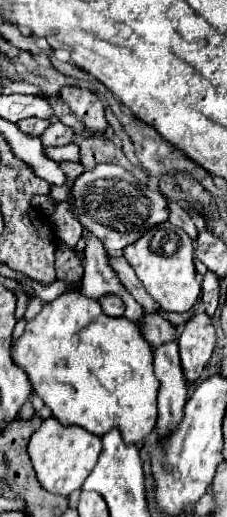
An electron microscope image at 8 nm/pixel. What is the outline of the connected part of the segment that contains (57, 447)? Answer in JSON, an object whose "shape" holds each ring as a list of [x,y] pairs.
{"shape":[[[55,416],[47,418],[29,440],[29,456],[41,486],[61,496],[69,496],[73,490],[81,488],[83,480],[99,460],[99,450],[103,450],[101,436],[83,430],[81,426],[63,426]]]}

